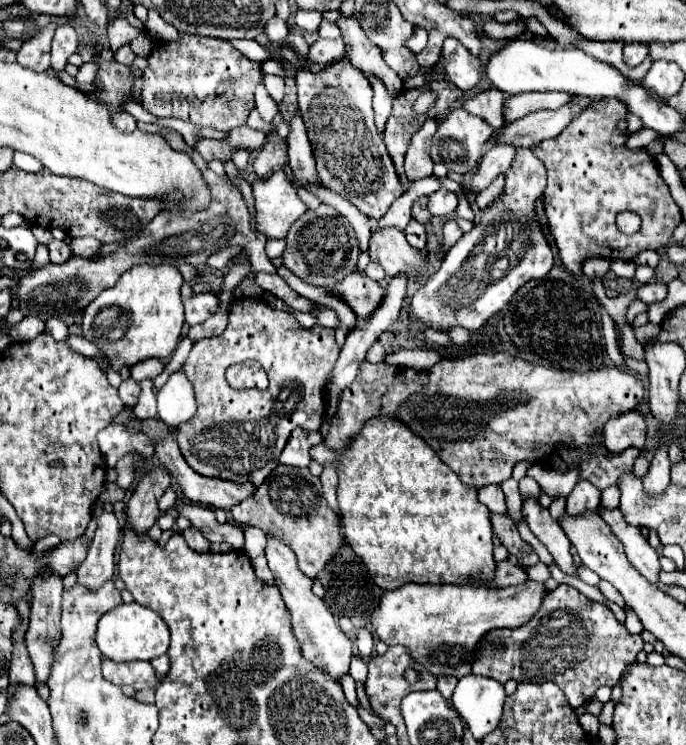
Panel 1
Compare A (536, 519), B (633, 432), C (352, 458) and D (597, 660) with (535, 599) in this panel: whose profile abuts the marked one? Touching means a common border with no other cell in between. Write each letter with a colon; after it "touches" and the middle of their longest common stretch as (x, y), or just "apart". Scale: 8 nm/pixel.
A: apart
B: apart
C: touches (396, 588)
D: touches (504, 627)

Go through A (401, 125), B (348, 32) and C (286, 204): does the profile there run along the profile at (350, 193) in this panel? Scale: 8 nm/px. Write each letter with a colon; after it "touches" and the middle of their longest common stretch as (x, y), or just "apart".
A: touches (391, 158)
B: touches (355, 66)
C: apart

